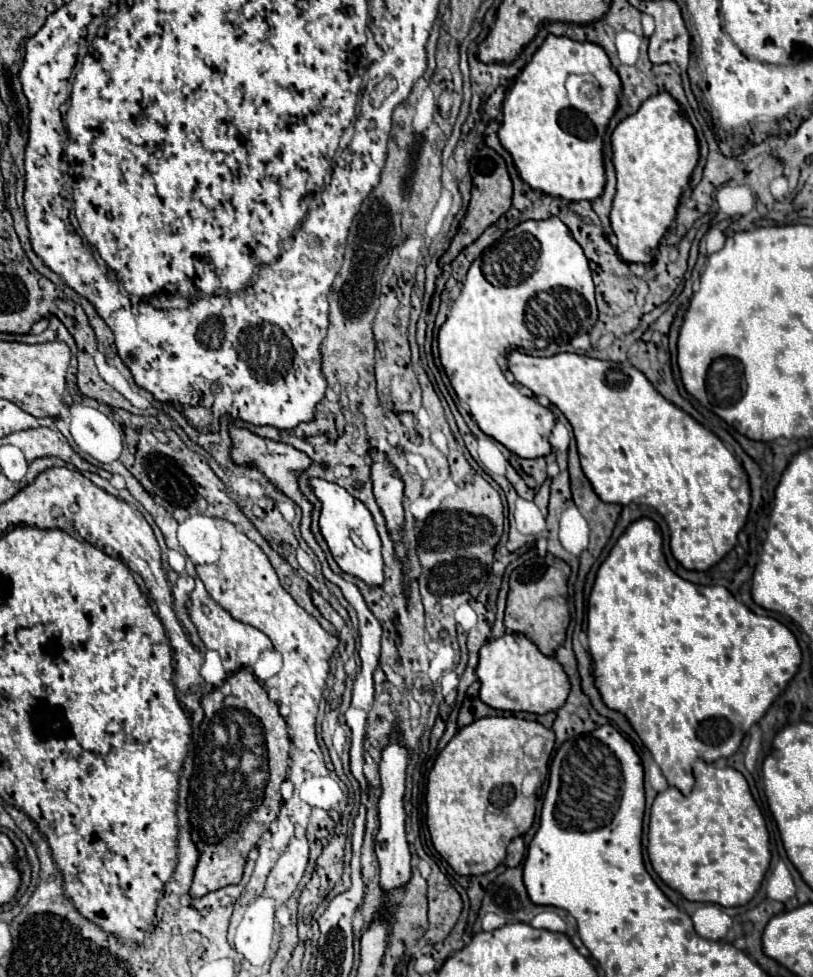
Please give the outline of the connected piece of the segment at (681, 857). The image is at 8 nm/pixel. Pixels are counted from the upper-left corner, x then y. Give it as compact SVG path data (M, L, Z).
M702 760L694 762L692 766L694 770L694 778L696 778L696 786L692 788L690 796L682 796L682 793L672 786L668 787L665 791L658 793L654 804L652 804L652 810L650 810L650 828L648 828L648 856L650 856L650 862L652 862L652 868L654 872L660 876L660 880L674 888L676 892L680 892L686 900L690 902L708 902L708 904L718 904L718 906L724 906L724 908L730 908L730 906L744 906L750 902L750 898L754 896L754 892L760 888L760 882L770 866L770 850L768 850L768 830L766 830L766 824L764 824L764 818L762 818L762 812L758 810L752 794L750 794L750 788L748 788L748 782L744 780L744 776L734 770L734 768L716 768L712 764L706 764Z

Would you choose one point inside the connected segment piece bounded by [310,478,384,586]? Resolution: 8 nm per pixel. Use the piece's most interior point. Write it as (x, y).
(346, 524)

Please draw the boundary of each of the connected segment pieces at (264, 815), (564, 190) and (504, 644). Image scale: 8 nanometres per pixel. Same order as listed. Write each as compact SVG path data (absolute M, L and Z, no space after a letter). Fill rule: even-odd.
M242 668L242 672L234 672L234 676L228 676L222 688L214 688L210 694L204 694L202 710L204 720L200 724L194 774L190 776L190 794L186 802L192 824L192 842L198 850L198 864L190 888L190 896L196 900L212 890L238 884L242 880L248 852L256 846L260 836L278 816L282 804L280 786L288 778L290 748L286 720L278 714L278 706L270 702L266 690L248 668Z
M548 34L542 46L516 76L502 106L504 118L498 138L500 144L510 152L520 178L534 190L566 198L570 202L596 200L606 182L602 138L608 120L618 106L618 92L620 78L600 44L574 42L566 36ZM572 70L582 70L582 74L594 76L600 90L598 110L586 114L572 108L568 102L564 80Z
M504 634L502 638L486 642L480 648L476 676L480 680L480 700L490 708L506 712L546 714L558 710L566 702L570 690L562 666L554 658L542 656L536 644L522 634Z

